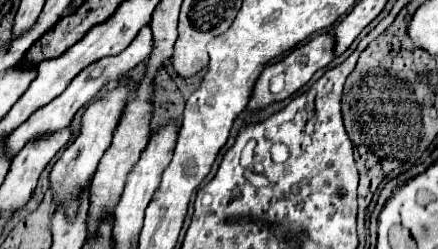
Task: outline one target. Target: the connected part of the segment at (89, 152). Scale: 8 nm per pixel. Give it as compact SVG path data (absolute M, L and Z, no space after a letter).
M115 87L115 89L109 89L109 93L101 101L91 103L87 107L87 111L83 113L83 117L81 117L79 135L65 147L63 155L51 167L49 183L51 183L51 191L53 191L53 209L63 209L65 217L69 221L73 221L77 217L81 193L85 191L85 185L91 183L103 153L111 145L111 137L113 137L113 133L117 129L121 109L123 109L125 101L127 101L127 89L125 87Z

